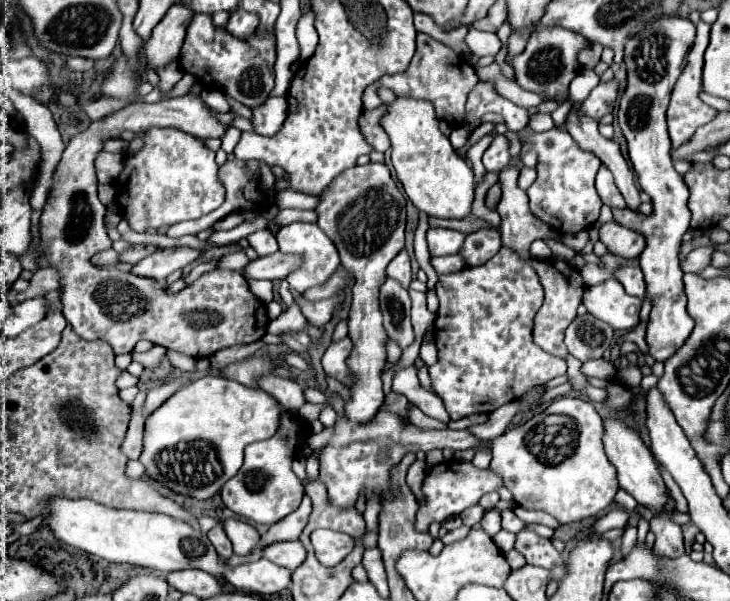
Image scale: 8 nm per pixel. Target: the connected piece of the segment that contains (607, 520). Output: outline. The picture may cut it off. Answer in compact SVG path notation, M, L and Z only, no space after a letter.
M617 507L617 509L611 509L607 515L599 517L599 519L593 523L591 531L593 531L595 535L601 535L601 533L605 533L605 531L609 531L609 529L627 527L627 521L629 521L629 513L627 513L625 509L621 509L621 507Z

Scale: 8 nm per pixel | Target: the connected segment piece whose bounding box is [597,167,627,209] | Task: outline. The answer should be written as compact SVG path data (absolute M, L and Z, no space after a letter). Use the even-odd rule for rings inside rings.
M601 167L599 173L597 173L597 193L599 193L601 201L603 201L605 205L609 205L611 209L613 209L613 207L619 207L619 209L627 207L623 195L621 195L619 189L615 187L613 175L611 175L611 171L609 171L607 167Z

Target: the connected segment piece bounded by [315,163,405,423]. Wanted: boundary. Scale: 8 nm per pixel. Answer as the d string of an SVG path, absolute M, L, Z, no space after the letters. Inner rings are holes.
M369 163L365 167L353 167L343 171L323 193L321 203L315 209L319 213L317 225L335 243L341 265L355 277L353 303L349 311L349 337L353 349L347 359L351 371L351 399L345 403L345 415L353 423L369 423L381 403L381 369L385 365L385 329L381 325L381 311L377 303L377 291L387 279L387 265L403 249L405 243L405 195L397 189L385 163Z

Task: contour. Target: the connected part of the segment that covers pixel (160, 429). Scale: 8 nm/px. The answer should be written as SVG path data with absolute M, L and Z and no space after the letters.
M207 375L181 387L157 411L153 411L147 417L145 433L143 433L143 451L139 461L145 465L147 477L163 483L175 493L203 501L213 497L223 487L223 483L229 481L241 469L243 449L249 443L269 439L277 431L279 415L281 415L281 409L277 401L265 391L251 389L223 377Z

